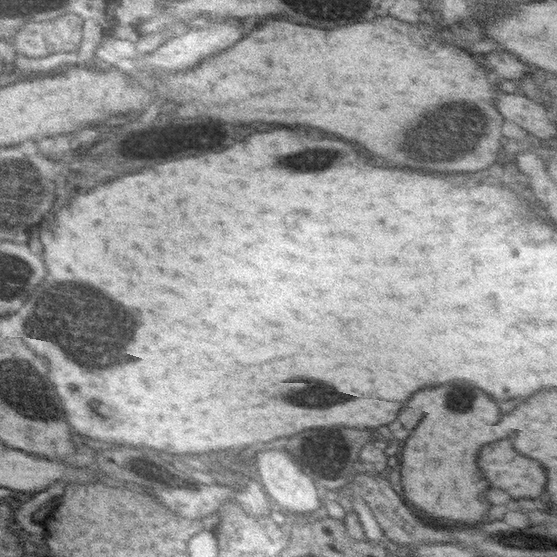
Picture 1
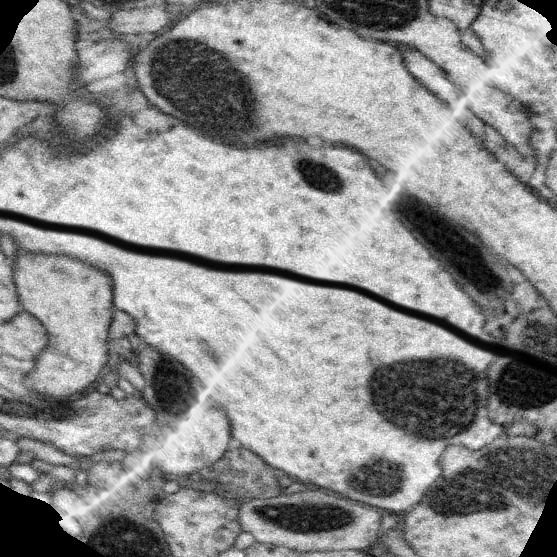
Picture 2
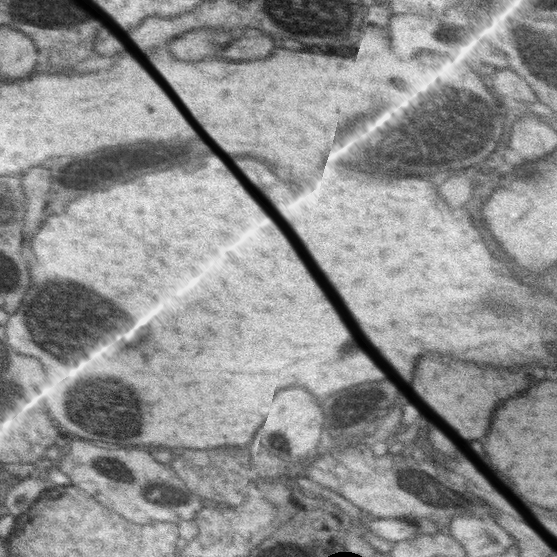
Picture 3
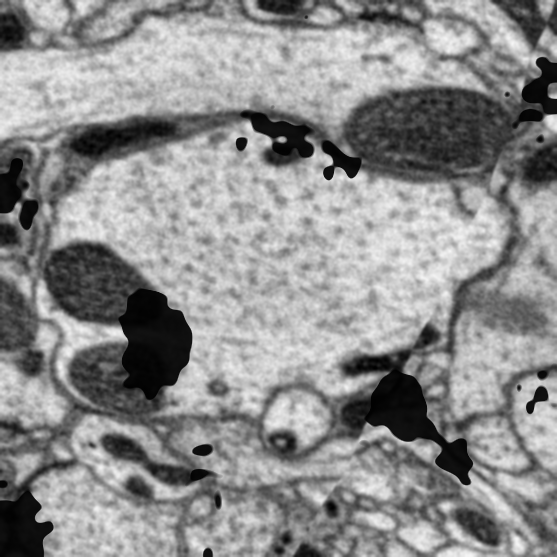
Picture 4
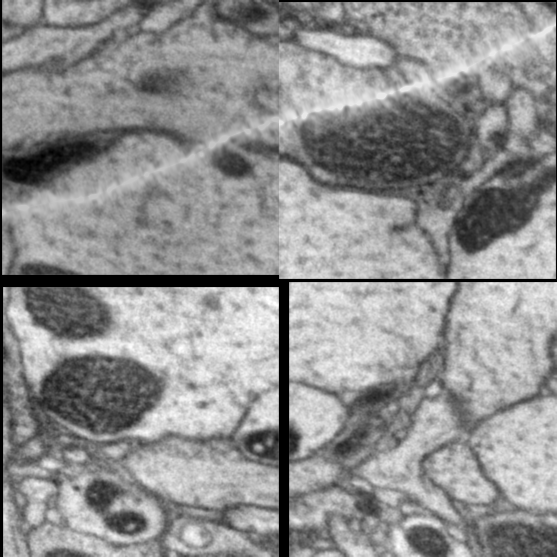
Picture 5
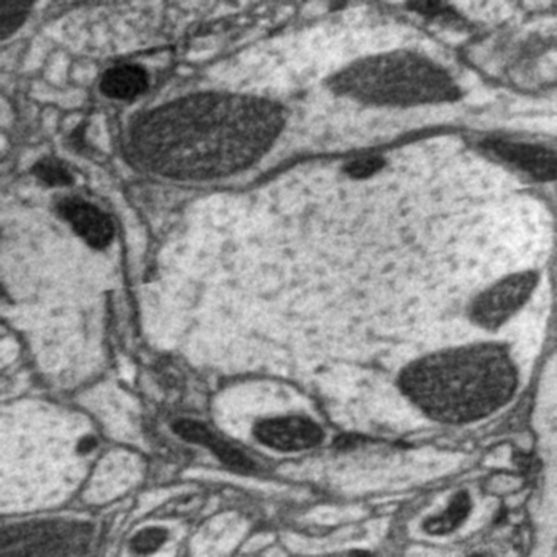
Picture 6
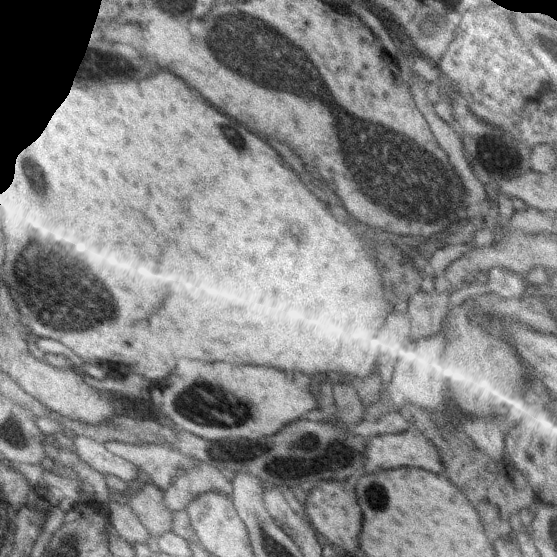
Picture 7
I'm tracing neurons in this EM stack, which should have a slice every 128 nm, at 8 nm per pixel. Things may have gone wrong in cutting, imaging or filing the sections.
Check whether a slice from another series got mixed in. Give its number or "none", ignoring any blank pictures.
none

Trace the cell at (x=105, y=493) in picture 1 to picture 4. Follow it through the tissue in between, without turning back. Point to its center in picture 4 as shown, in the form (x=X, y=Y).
(x=93, y=553)

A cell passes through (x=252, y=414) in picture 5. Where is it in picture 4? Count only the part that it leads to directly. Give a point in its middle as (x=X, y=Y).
(x=297, y=419)

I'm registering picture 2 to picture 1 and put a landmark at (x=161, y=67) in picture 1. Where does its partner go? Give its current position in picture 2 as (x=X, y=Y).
(x=459, y=155)

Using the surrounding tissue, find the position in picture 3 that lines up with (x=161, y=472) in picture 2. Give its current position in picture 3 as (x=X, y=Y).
(x=304, y=481)

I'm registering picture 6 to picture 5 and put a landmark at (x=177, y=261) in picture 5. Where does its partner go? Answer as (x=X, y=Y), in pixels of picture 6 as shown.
(x=377, y=269)

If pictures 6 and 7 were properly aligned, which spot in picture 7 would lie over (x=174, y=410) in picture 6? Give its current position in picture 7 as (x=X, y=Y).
(x=317, y=436)

